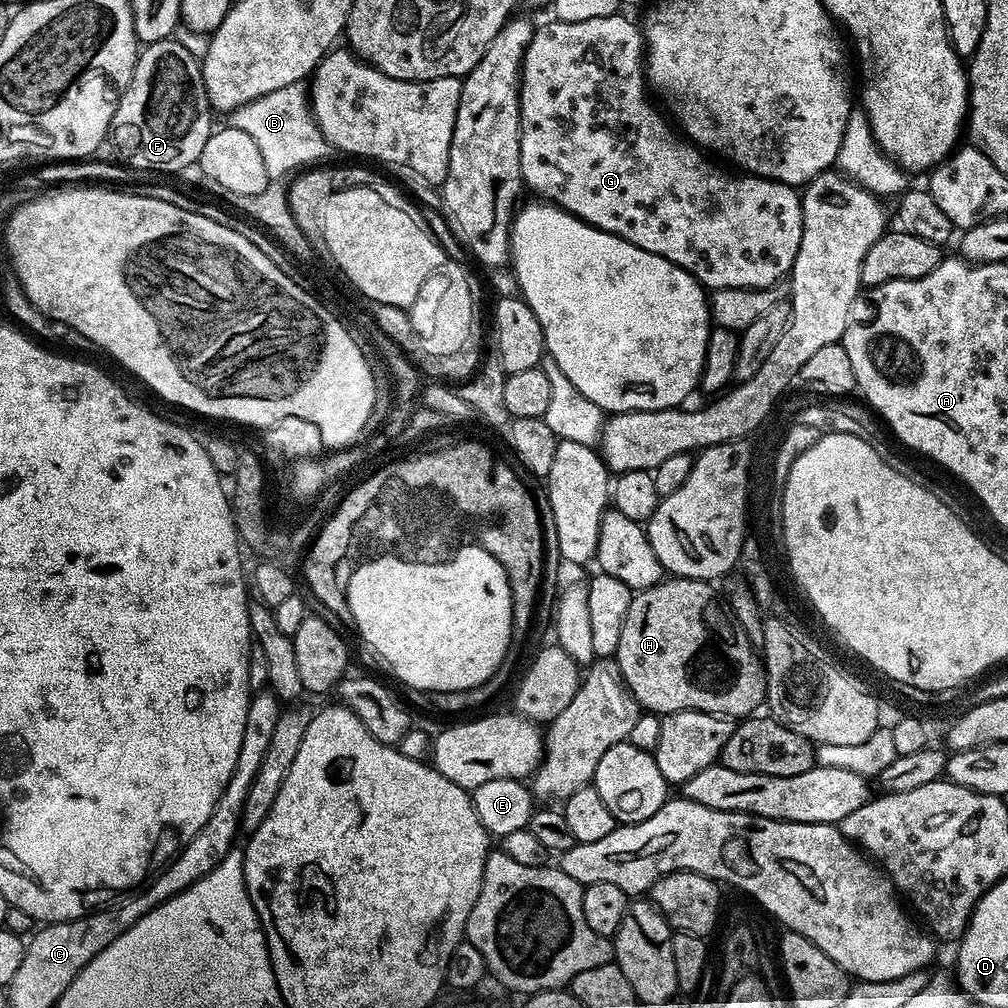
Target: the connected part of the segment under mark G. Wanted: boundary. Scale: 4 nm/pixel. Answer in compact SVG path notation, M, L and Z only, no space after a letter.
M623 14L607 16L606 18L586 18L586 22L566 22L565 20L549 19L549 24L544 24L535 29L532 34L532 41L526 46L524 55L520 61L520 179L523 187L528 188L532 192L537 192L541 201L557 204L558 207L564 208L572 216L577 216L580 220L585 220L590 226L600 228L604 232L609 232L615 236L620 236L626 242L636 244L642 250L650 250L650 254L658 254L662 258L666 258L670 262L674 262L682 270L686 270L691 274L699 284L704 285L705 289L715 290L718 288L771 288L779 285L780 279L787 277L791 273L794 266L794 258L798 254L798 246L802 242L802 196L799 191L791 184L783 184L777 180L768 180L765 176L754 176L751 174L737 174L735 171L723 172L716 164L711 164L707 160L709 157L697 145L689 142L667 119L663 120L658 113L652 109L652 104L648 101L650 97L650 88L646 83L646 45L644 42L643 31L639 27L636 28L627 20Z

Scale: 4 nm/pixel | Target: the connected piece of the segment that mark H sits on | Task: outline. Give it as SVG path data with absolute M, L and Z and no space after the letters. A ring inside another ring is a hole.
M673 575L633 595L615 654L620 676L648 714L702 711L748 718L766 700L761 653L747 640L707 580Z

